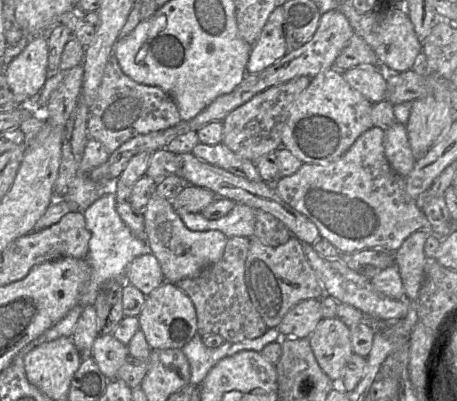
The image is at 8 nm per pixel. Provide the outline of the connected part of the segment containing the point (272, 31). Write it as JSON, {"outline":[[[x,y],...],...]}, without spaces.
{"outline":[[[281,5],[269,15],[259,39],[252,46],[246,66],[247,73],[260,73],[288,53],[283,22],[284,11]]]}

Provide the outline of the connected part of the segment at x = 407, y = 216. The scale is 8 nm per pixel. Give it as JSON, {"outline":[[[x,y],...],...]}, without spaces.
{"outline":[[[373,126],[361,134],[338,160],[328,164],[303,163],[296,173],[282,177],[273,184],[280,197],[310,219],[321,237],[336,247],[340,254],[364,249],[396,252],[412,233],[430,231],[426,215],[406,192],[405,178],[391,168],[385,156],[384,133],[381,128]]]}

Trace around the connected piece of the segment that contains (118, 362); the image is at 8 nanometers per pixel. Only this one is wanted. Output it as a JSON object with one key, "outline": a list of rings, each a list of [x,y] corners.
{"outline":[[[99,335],[92,345],[92,358],[104,376],[116,380],[119,368],[129,357],[128,347],[112,335]]]}

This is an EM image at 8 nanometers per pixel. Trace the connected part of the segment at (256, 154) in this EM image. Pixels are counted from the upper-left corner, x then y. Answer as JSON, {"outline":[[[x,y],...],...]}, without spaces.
{"outline":[[[300,76],[271,86],[234,109],[222,121],[222,143],[236,155],[253,162],[262,155],[276,151],[282,145],[282,130],[288,120],[291,105],[307,88],[311,79]]]}

